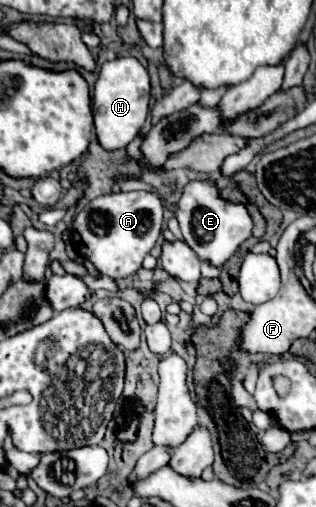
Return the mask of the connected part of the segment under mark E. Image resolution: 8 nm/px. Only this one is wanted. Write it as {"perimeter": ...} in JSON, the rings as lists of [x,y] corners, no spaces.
{"perimeter":[[[194,179],[182,189],[176,219],[180,223],[184,241],[196,251],[200,259],[210,259],[214,265],[226,263],[238,251],[238,247],[248,237],[252,237],[254,227],[246,205],[224,199],[214,179]]]}

